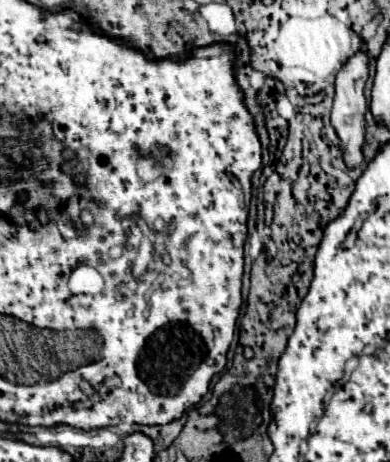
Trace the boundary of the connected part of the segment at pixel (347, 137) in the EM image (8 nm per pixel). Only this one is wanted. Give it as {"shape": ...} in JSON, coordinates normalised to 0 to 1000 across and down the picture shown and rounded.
{"shape":[[[915,113],[895,134],[869,152],[859,173],[859,221],[849,238],[849,273],[859,277],[869,303],[874,303],[874,329],[879,351],[890,364],[915,364],[931,351],[931,312],[936,312],[936,238],[941,221],[931,208],[931,186],[946,169],[941,152],[941,121],[931,113]]]}

